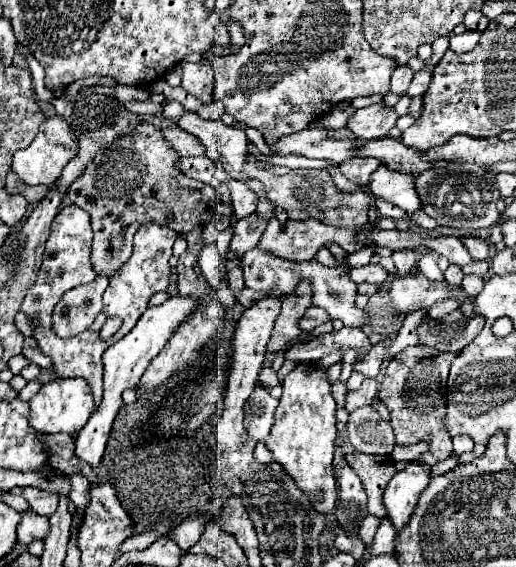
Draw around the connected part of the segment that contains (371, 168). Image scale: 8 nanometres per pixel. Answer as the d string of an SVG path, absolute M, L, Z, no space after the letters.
M351 158L347 162L341 162L341 174L355 182L355 184L367 184L371 180L371 174L381 166L381 162L377 158Z

